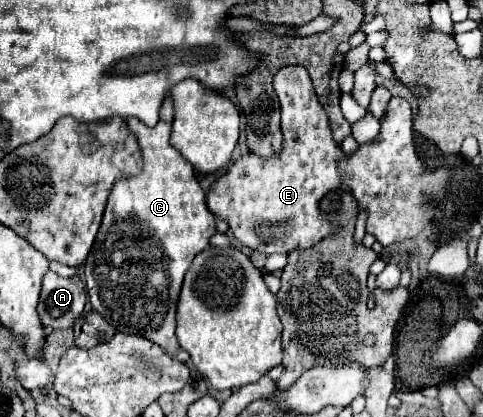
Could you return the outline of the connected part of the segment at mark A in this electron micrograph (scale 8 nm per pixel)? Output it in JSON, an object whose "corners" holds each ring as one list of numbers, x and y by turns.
{"corners":[[52,271,44,275,38,313,44,327,68,329,82,315,86,285,78,277,60,277]]}

